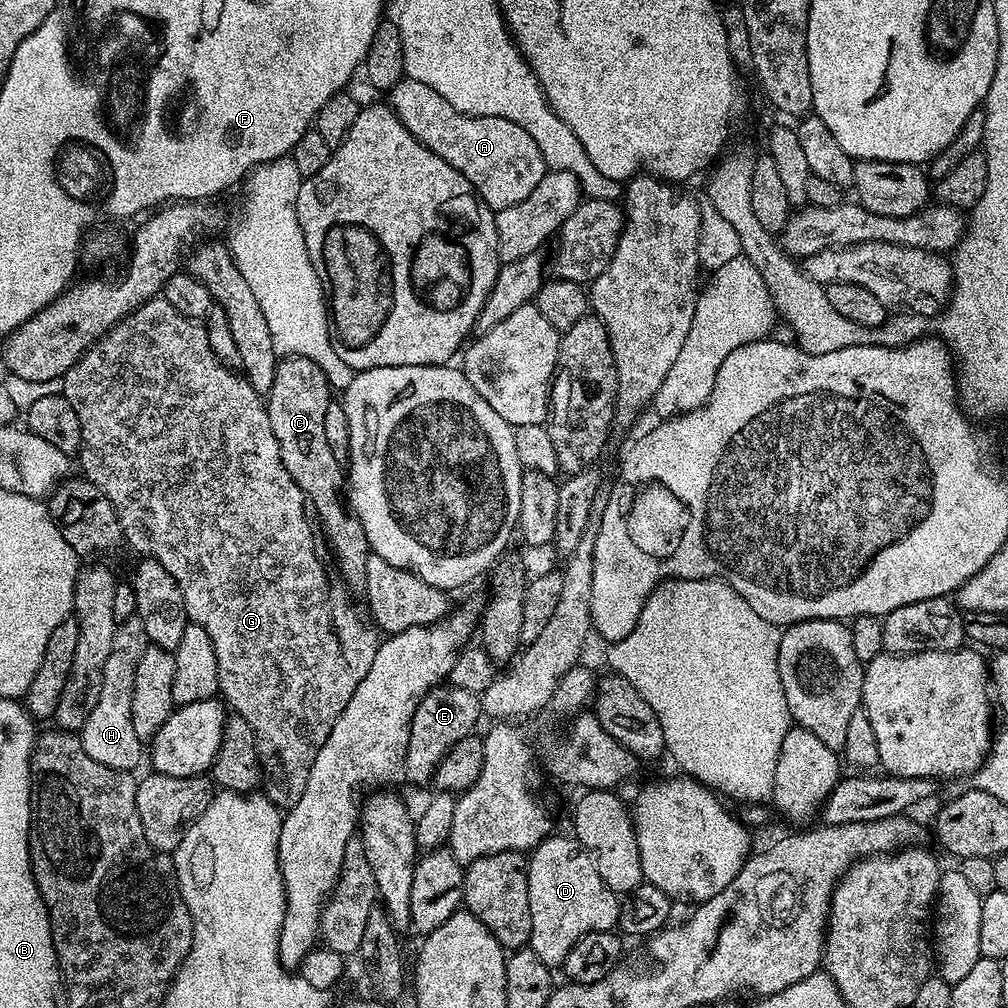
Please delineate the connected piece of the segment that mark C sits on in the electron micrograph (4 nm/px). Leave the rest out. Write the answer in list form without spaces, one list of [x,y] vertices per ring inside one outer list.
[[[285,356],[276,365],[276,373],[274,374],[274,386],[272,387],[271,392],[267,393],[267,396],[266,396],[266,407],[268,409],[268,417],[270,418],[270,426],[274,430],[274,438],[278,438],[278,450],[282,454],[282,466],[286,466],[286,472],[288,474],[290,474],[290,478],[294,482],[298,482],[298,486],[304,492],[306,500],[307,500],[307,503],[310,505],[311,511],[314,513],[315,519],[318,521],[318,524],[319,524],[319,520],[318,519],[320,519],[320,524],[321,524],[322,527],[324,527],[324,536],[325,536],[326,539],[328,539],[328,544],[329,544],[330,547],[332,547],[333,554],[336,555],[336,564],[337,564],[338,567],[340,567],[340,572],[341,572],[342,575],[344,575],[345,582],[349,584],[349,586],[347,585],[347,587],[349,589],[351,589],[351,591],[353,593],[355,593],[354,591],[356,591],[356,594],[360,594],[360,593],[363,593],[364,587],[366,586],[366,562],[368,561],[368,557],[370,555],[370,549],[369,549],[369,546],[368,546],[368,539],[366,538],[366,530],[362,530],[362,522],[360,521],[359,518],[356,517],[355,512],[353,512],[351,507],[349,507],[349,505],[346,503],[346,496],[345,496],[345,493],[344,493],[345,488],[346,488],[346,472],[345,472],[345,469],[342,467],[341,461],[338,461],[338,460],[336,460],[334,458],[334,450],[330,450],[330,442],[326,442],[326,410],[334,402],[334,396],[332,396],[332,395],[334,395],[334,389],[333,389],[332,385],[329,384],[328,379],[326,378],[326,374],[322,374],[322,366],[318,366],[314,362],[310,362],[310,358],[302,358],[301,356]]]

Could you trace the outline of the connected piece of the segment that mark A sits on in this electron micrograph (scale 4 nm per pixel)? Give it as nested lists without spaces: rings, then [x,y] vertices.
[[[407,78],[395,84],[387,93],[386,100],[410,134],[414,134],[422,146],[434,150],[438,158],[450,162],[454,170],[461,172],[493,212],[501,212],[506,206],[522,202],[530,190],[542,182],[546,171],[544,155],[538,142],[534,142],[522,126],[506,122],[506,118],[462,114],[454,110],[438,90],[430,90],[426,82]]]

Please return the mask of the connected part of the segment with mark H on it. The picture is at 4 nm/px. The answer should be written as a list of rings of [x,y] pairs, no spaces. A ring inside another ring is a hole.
[[[136,615],[117,623],[114,646],[110,649],[110,658],[106,658],[106,670],[102,670],[102,694],[98,694],[98,706],[90,710],[83,728],[78,733],[86,754],[90,754],[94,762],[102,762],[102,766],[132,772],[140,764],[142,741],[138,734],[134,734],[132,717],[134,674],[138,671],[138,661],[149,646],[146,626],[142,626]]]

